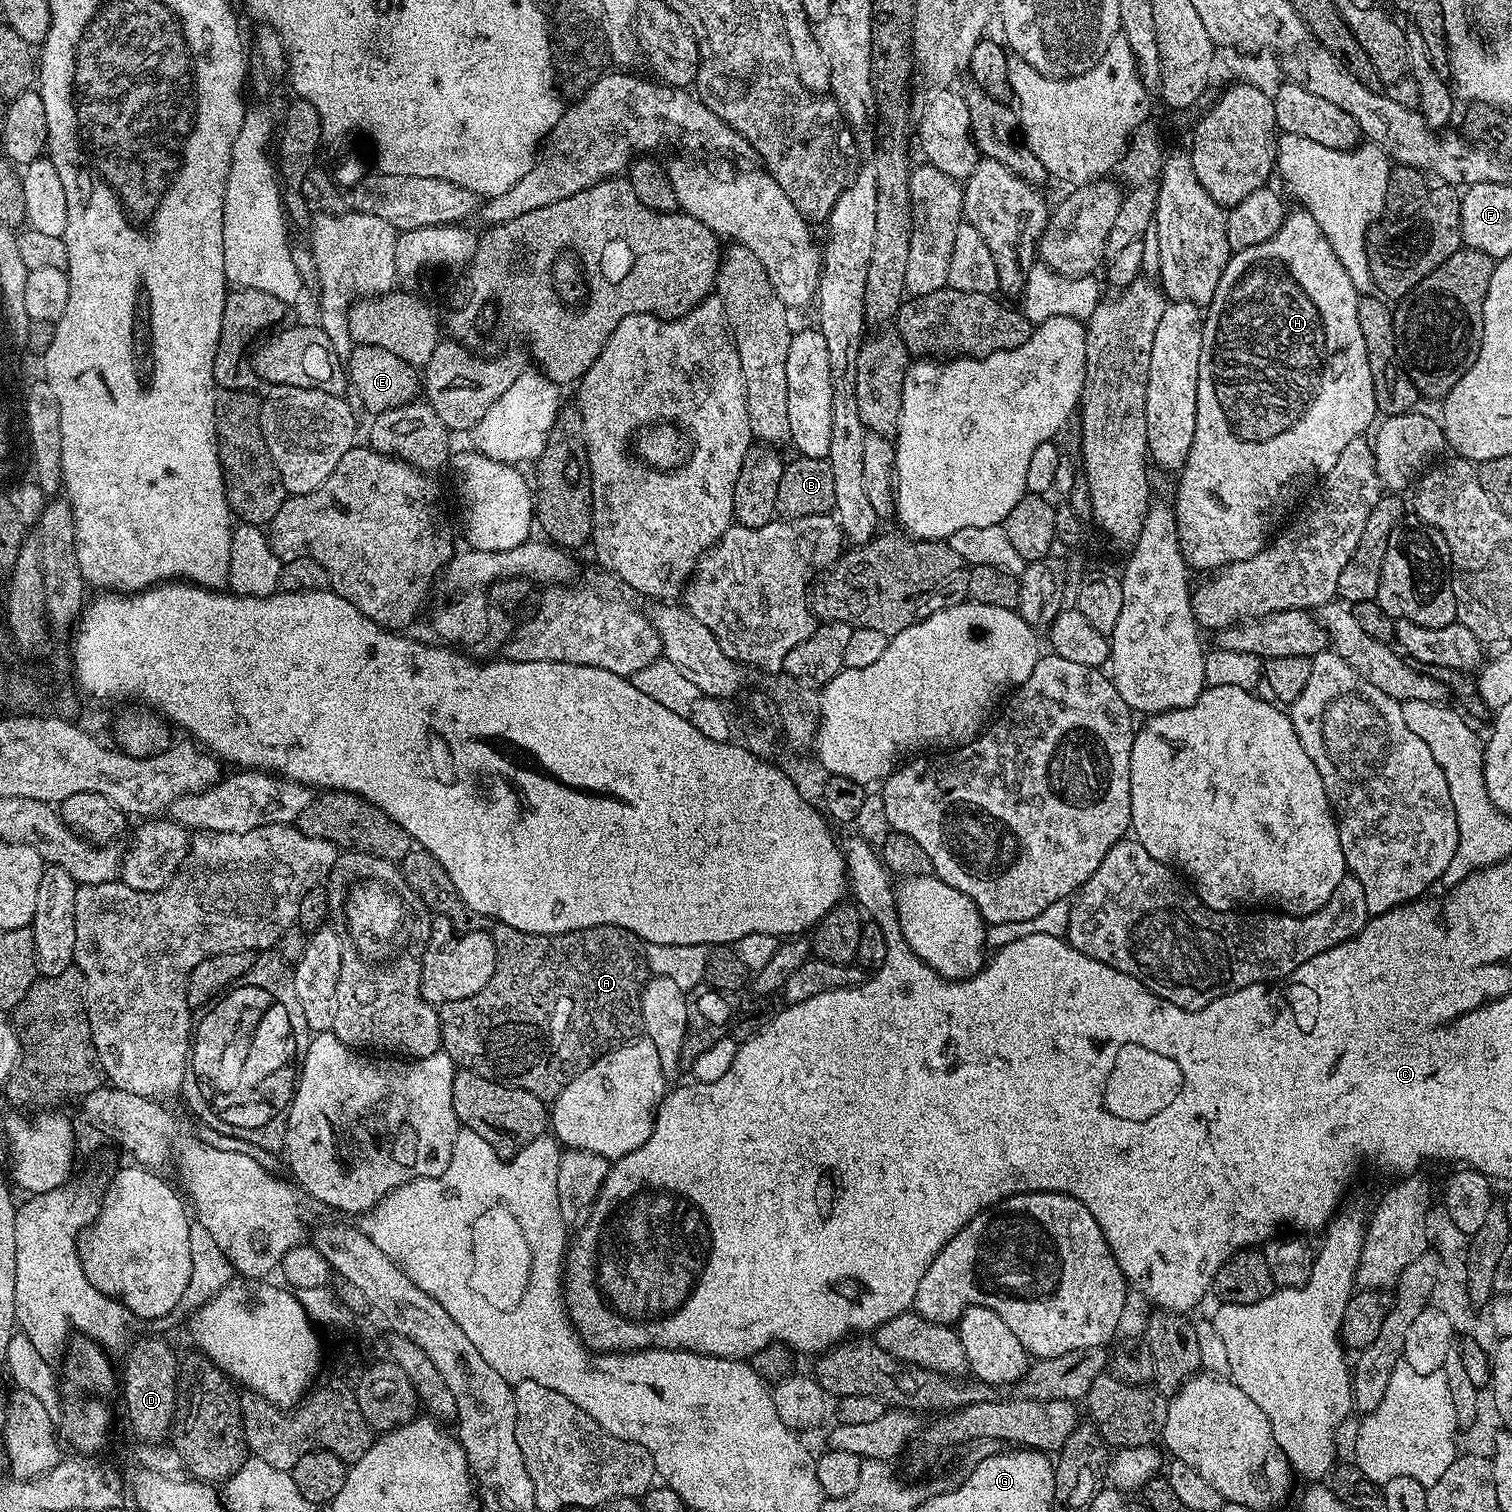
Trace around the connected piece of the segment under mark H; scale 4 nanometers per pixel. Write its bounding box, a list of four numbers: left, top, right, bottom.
[1174,211,1378,574]

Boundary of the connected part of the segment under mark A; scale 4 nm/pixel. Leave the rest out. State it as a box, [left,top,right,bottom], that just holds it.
[439,926,649,1102]

